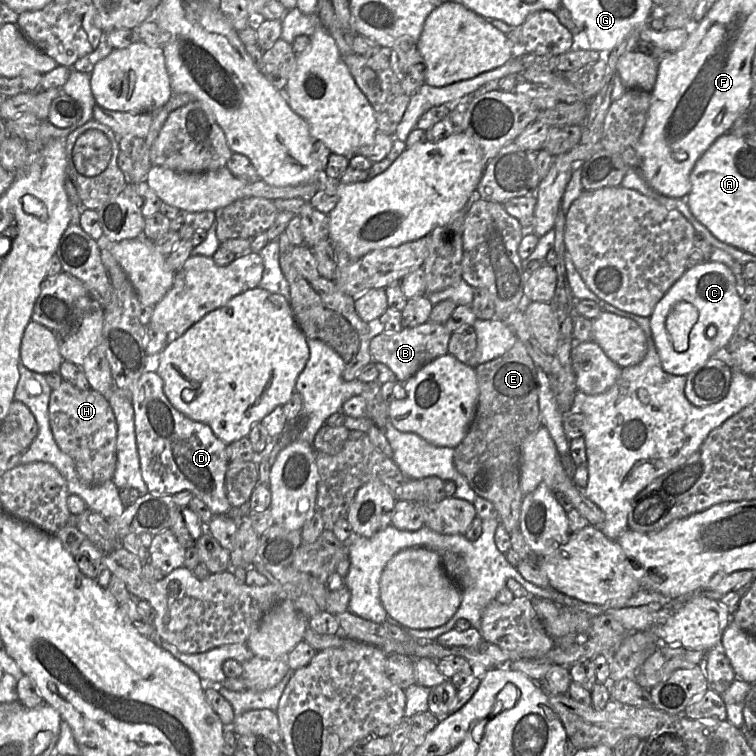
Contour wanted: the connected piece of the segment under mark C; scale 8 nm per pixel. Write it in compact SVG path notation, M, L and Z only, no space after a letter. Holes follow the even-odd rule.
M709 260L688 268L658 301L649 317L653 342L663 370L675 376L687 376L711 358L721 358L721 353L727 350L740 318L740 295L735 277L727 265ZM680 302L688 302L698 312L698 319L689 334L689 346L684 352L673 349L666 329L670 311Z

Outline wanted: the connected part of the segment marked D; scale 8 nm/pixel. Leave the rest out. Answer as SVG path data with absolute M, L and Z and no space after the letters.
M145 371L132 392L135 435L142 477L149 492L175 495L188 490L201 499L213 515L228 515L232 506L227 498L225 478L230 459L228 445L202 422L178 411L164 393L163 379Z

